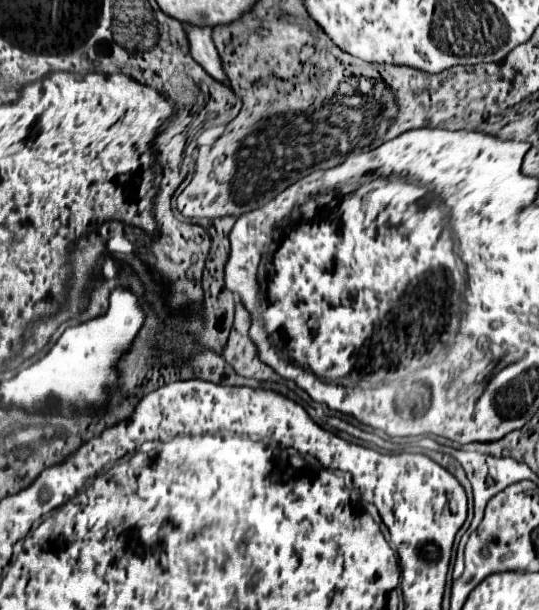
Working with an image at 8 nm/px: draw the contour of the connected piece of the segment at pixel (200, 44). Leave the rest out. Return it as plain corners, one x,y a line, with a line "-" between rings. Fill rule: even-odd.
185,24
185,32
189,36
189,46
191,46
193,58
207,70
207,74
211,74
215,80
227,84
227,74
223,72
219,52
211,40
211,30

